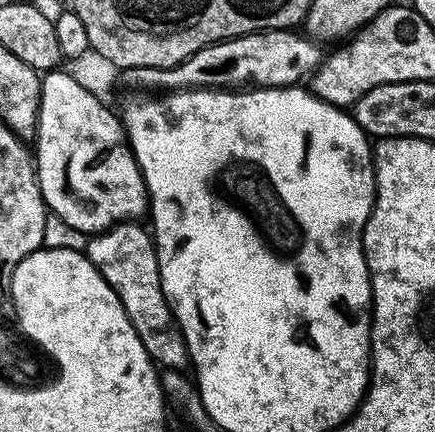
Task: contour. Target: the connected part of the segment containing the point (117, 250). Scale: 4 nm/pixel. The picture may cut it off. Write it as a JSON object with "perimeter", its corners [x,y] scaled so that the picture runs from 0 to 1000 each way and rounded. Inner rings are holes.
{"perimeter":[[[278,512],[241,535],[209,542],[193,588],[276,688],[285,725],[294,725],[294,743],[303,743],[331,808],[356,843],[382,854],[418,854],[432,840],[428,792],[409,743],[400,736],[400,722],[382,699],[368,650],[363,588],[347,537],[338,528],[333,535],[331,528],[315,525],[317,521],[308,512]]]}

